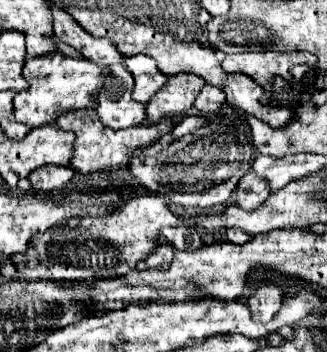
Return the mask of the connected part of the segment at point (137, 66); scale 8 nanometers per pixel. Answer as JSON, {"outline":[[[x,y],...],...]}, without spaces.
{"outline":[[[137,54],[129,56],[125,60],[127,70],[133,74],[135,88],[133,88],[133,100],[141,104],[149,104],[149,100],[155,96],[155,92],[167,82],[167,76],[157,70],[157,64],[153,58]]]}

